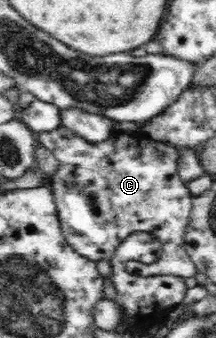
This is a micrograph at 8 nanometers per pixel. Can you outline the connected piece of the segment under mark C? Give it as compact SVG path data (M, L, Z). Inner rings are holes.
M64 125L55 131L36 132L37 144L53 153L59 163L59 171L49 179L49 187L55 194L55 204L61 229L64 237L73 249L93 261L111 261L117 253L117 247L121 246L130 236L135 233L152 234L161 241L163 250L169 251L169 265L163 267L125 267L131 273L143 274L169 274L177 277L195 277L197 266L191 261L185 251L185 228L189 223L192 210L192 193L181 181L178 174L181 152L176 147L165 142L153 141L144 132L135 135L125 135L120 131L95 145L77 137Z

